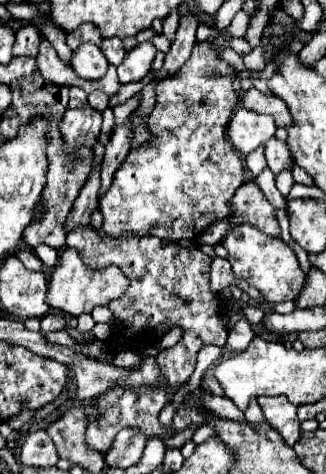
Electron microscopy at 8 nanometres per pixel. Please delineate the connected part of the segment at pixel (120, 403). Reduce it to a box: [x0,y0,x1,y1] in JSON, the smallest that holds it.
[87,388,173,452]

